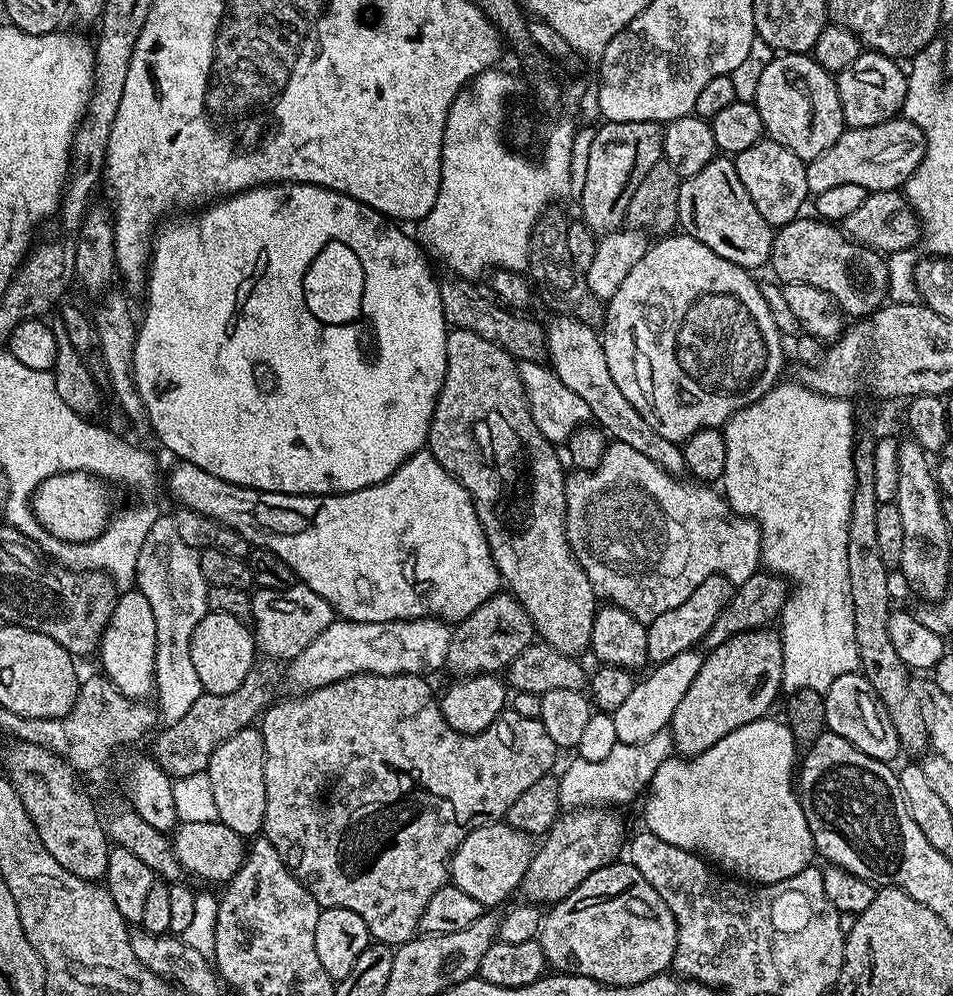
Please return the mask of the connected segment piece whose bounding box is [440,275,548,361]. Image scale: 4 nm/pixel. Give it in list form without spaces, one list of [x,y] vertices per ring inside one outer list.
[[[453,275],[452,280],[440,280],[442,294],[442,310],[444,318],[452,328],[465,328],[474,334],[486,338],[486,342],[494,342],[502,346],[517,361],[543,361],[548,355],[546,328],[536,320],[527,320],[524,314],[517,314],[507,307],[501,306],[491,295],[479,292],[471,279]]]

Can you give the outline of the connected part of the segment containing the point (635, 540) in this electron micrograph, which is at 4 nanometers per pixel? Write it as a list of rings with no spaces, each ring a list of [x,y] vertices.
[[[609,443],[602,462],[593,472],[573,471],[565,479],[566,538],[574,558],[582,566],[590,586],[594,586],[601,601],[617,604],[634,614],[646,626],[658,614],[682,606],[702,582],[711,576],[721,576],[739,586],[761,567],[760,528],[744,516],[732,511],[727,500],[715,487],[704,482],[680,484],[677,477],[659,468],[646,454],[638,454],[625,444]]]

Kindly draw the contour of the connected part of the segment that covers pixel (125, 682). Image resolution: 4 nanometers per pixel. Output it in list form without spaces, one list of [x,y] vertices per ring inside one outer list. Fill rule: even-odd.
[[[124,590],[117,595],[112,616],[108,619],[98,657],[103,675],[107,676],[123,696],[129,696],[137,702],[151,697],[154,692],[156,674],[156,623],[154,610],[150,610],[150,602],[138,590]]]

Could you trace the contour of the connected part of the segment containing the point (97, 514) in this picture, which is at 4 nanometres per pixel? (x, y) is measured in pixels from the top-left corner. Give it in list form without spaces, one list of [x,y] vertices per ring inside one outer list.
[[[64,472],[43,480],[32,495],[32,512],[36,520],[54,538],[71,544],[85,544],[104,533],[110,511],[104,505],[104,488],[97,477],[88,472]]]

